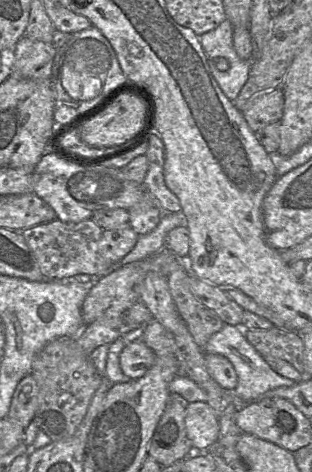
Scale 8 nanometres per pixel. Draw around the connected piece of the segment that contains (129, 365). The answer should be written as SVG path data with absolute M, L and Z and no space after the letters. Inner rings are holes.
M142 341L126 344L119 355L121 370L130 379L142 377L154 361L154 352Z

